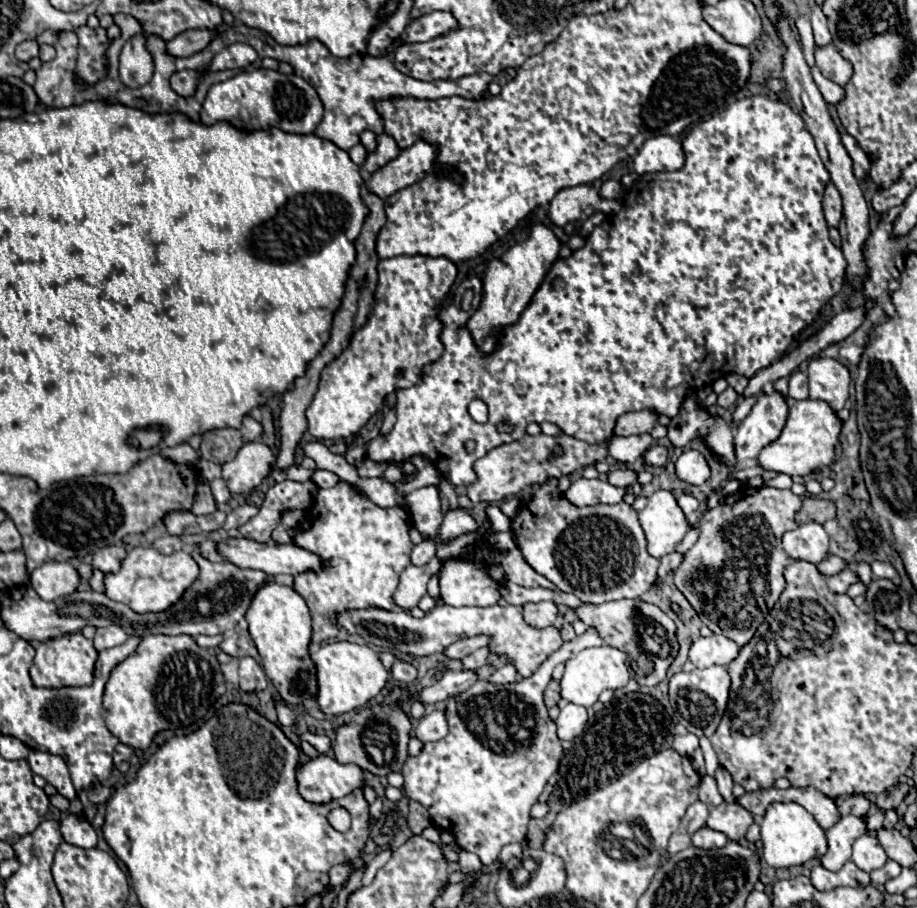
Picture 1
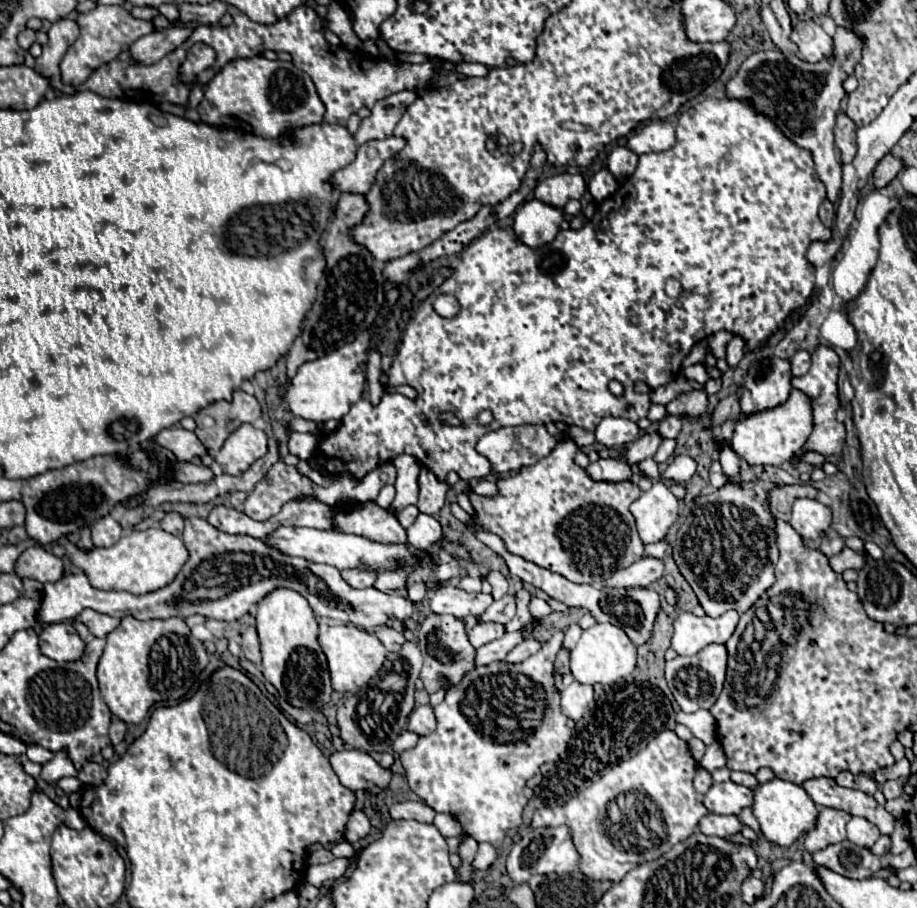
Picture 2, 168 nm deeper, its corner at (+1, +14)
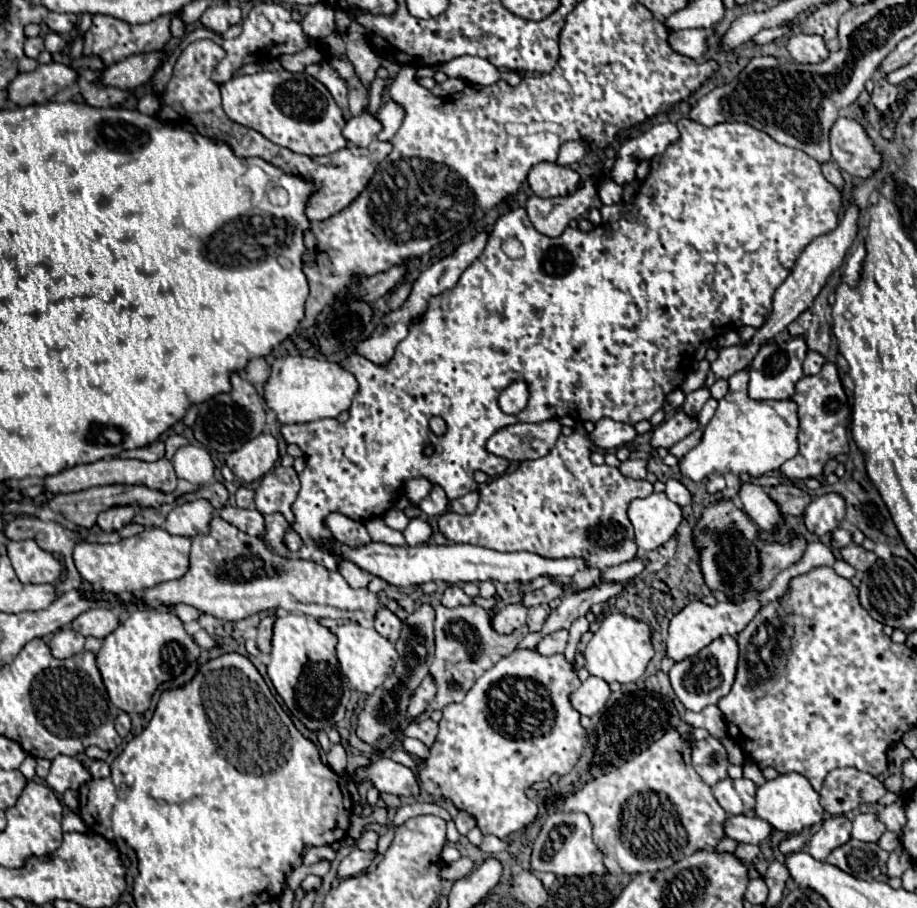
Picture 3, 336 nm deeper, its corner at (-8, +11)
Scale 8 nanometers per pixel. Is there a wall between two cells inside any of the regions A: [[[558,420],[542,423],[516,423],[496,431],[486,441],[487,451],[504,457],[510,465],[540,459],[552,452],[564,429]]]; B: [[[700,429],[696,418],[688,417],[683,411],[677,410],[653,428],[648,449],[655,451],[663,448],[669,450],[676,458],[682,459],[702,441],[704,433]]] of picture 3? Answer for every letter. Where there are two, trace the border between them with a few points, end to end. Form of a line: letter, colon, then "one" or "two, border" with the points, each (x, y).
A: one
B: two, border (699, 430), (696, 429), (690, 432), (668, 449)

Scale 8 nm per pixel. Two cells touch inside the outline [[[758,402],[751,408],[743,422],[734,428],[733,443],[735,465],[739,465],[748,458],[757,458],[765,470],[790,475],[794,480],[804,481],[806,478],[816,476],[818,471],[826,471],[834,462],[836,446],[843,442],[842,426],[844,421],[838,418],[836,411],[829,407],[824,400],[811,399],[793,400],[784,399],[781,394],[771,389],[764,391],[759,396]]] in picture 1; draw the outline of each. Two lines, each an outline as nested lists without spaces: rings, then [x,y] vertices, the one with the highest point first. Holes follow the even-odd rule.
[[[771,389],[759,397],[746,419],[734,428],[735,465],[757,458],[762,449],[779,438],[786,424],[787,399]]]
[[[787,398],[788,417],[784,429],[772,444],[760,451],[757,460],[765,470],[790,475],[794,480],[804,481],[816,476],[818,471],[826,471],[834,462],[836,446],[843,442],[842,426],[836,411],[824,400],[793,400]]]

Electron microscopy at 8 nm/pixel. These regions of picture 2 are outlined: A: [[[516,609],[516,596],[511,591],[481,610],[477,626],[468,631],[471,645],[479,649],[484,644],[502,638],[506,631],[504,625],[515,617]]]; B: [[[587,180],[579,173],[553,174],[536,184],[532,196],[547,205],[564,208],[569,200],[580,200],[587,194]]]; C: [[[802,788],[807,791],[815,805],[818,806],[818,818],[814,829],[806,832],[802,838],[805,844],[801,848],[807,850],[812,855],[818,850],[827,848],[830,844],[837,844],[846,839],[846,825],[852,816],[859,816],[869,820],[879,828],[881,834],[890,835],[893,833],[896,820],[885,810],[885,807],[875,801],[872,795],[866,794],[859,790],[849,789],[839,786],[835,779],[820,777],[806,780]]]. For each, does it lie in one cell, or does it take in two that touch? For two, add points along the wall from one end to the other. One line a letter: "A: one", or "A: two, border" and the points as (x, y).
A: two, border (479, 621), (498, 621), (503, 625)
B: one
C: two, border (818, 807), (827, 806), (843, 809), (850, 815)

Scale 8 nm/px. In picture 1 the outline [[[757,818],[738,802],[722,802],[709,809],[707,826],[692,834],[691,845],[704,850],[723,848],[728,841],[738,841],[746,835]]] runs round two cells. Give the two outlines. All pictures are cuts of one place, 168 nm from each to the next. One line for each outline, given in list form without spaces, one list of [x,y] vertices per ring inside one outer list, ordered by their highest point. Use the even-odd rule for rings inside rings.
[[[722,802],[722,804],[709,809],[706,824],[708,828],[725,834],[729,841],[738,841],[746,835],[757,818],[745,810],[738,802]]]
[[[708,826],[699,828],[691,837],[691,845],[704,850],[723,848],[728,841],[729,838],[727,838],[725,834],[717,832],[717,830],[712,830],[712,828],[708,828]]]

